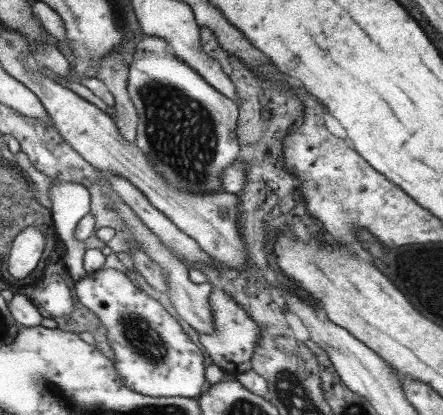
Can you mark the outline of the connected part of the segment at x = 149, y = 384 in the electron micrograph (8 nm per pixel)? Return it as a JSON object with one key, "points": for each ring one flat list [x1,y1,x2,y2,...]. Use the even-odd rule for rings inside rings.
{"points":[[99,269,75,283,77,301,99,317,107,329,107,343,113,349,117,375,125,387,143,397,187,397,203,393,205,369,203,351,199,351,177,321,145,293,141,293,123,273,115,269]]}

